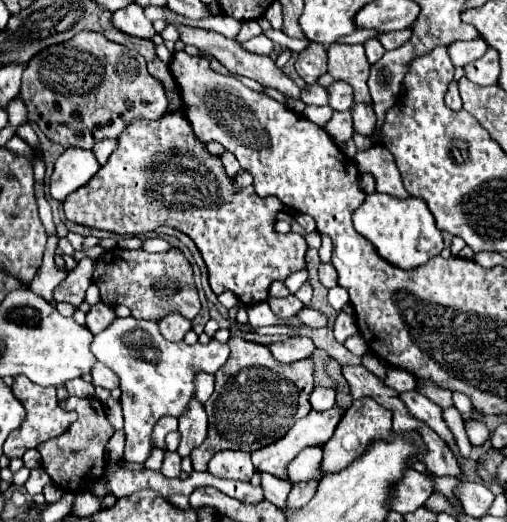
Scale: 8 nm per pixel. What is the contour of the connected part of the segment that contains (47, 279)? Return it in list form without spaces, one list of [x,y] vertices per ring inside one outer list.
[[[53,234],[47,236],[47,246],[45,246],[43,264],[41,264],[41,268],[37,270],[33,282],[29,284],[29,288],[31,288],[37,296],[41,296],[41,298],[45,298],[45,300],[49,300],[49,302],[53,302],[53,290],[55,290],[55,286],[78,264],[71,256],[64,254],[62,257],[65,260],[65,269],[57,270],[57,268],[55,268],[53,256],[55,256],[57,242],[59,242],[57,236],[53,236]]]

